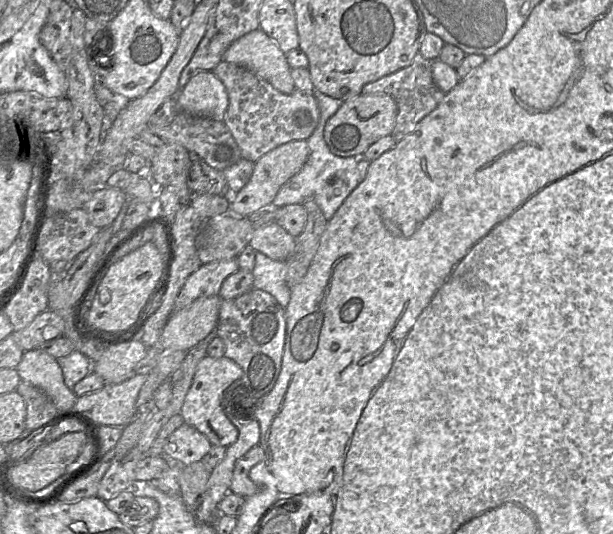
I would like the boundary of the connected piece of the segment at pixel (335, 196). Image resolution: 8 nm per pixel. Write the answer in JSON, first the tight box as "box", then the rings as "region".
{"box":[272,91,360,221],"region":[[[314,91],[314,93],[320,110],[320,119],[316,129],[307,140],[310,155],[303,168],[280,188],[272,205],[280,208],[290,204],[303,204],[307,199],[313,199],[329,221],[360,183],[357,170],[358,157],[342,157],[333,154],[324,139],[327,121],[338,111],[344,101],[321,92]]]}

